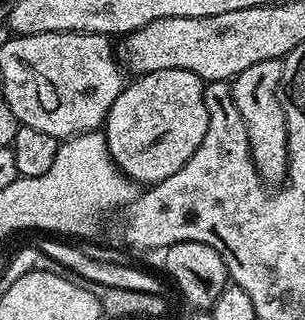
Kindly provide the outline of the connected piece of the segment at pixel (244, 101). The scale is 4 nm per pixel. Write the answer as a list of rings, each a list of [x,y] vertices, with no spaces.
[[[280,58],[259,60],[251,68],[243,68],[236,78],[232,79],[233,107],[243,116],[247,128],[247,140],[251,148],[253,163],[266,183],[281,184],[289,173],[289,133],[285,119],[283,101],[283,79],[285,64]]]

